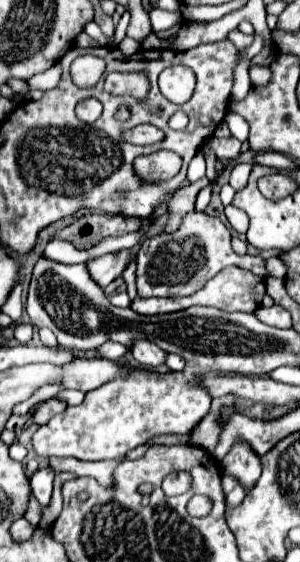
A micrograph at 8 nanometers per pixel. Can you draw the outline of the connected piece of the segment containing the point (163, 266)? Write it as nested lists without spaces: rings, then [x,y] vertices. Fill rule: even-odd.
[[[202,211],[188,213],[182,225],[174,233],[158,233],[140,245],[136,255],[136,287],[140,297],[170,297],[170,295],[192,295],[206,285],[210,277],[228,265],[236,265],[252,271],[258,277],[268,277],[266,261],[252,255],[236,255],[230,247],[230,231],[218,219]]]

